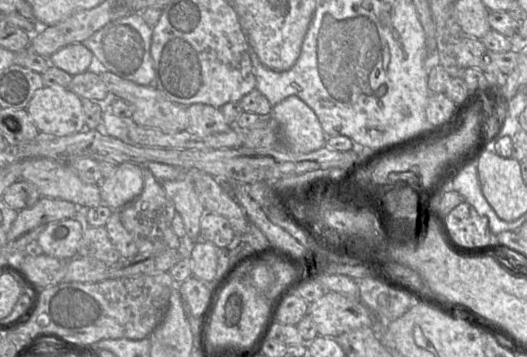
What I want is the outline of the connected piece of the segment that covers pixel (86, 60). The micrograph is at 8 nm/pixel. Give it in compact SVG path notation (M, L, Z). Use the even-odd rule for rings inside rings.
M83 43L67 45L49 57L53 65L71 76L84 73L97 63L97 58Z

